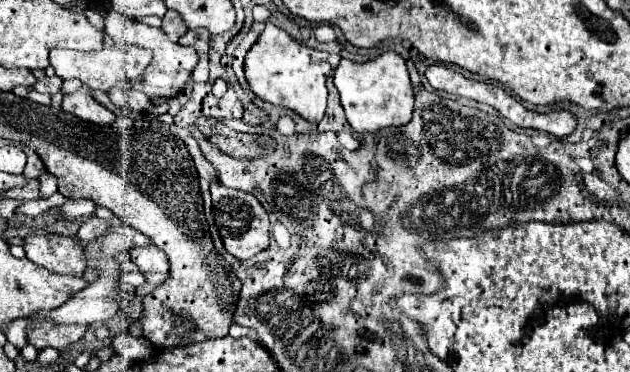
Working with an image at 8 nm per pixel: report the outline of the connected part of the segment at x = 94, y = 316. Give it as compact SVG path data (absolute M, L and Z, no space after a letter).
M101 297L101 299L69 299L61 307L49 311L49 313L39 313L35 317L55 321L55 323L83 323L83 325L93 325L93 323L105 323L107 319L113 319L119 313L121 305L117 299L111 297Z

